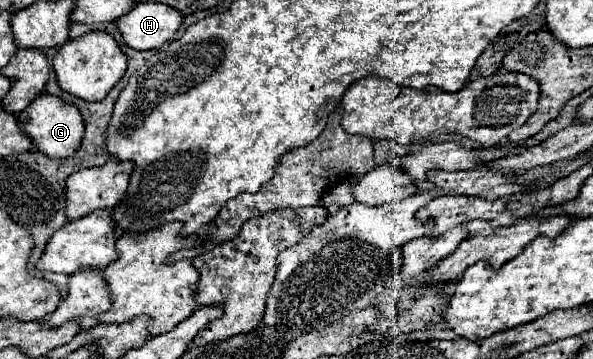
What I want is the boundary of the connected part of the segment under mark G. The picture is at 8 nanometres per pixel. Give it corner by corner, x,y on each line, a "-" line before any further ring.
47,92
39,94
23,112
17,114
17,118
19,118
19,128
23,128
23,132
27,136
31,136
35,148
39,152
45,152
47,156
69,158
81,146
81,140
83,140
83,134
85,134
83,116
81,116
77,106
63,102
59,96
53,96
53,94
47,94

